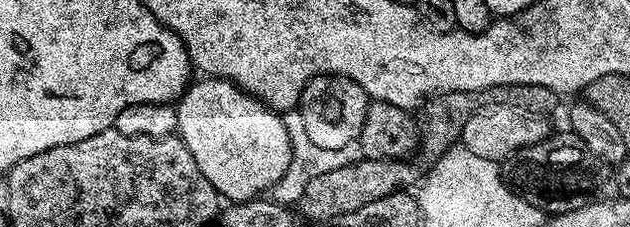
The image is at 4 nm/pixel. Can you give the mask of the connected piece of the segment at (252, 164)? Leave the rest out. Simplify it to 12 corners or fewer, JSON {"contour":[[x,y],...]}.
{"contour":[[227,79],[191,82],[177,134],[223,200],[290,164],[282,115]]}

